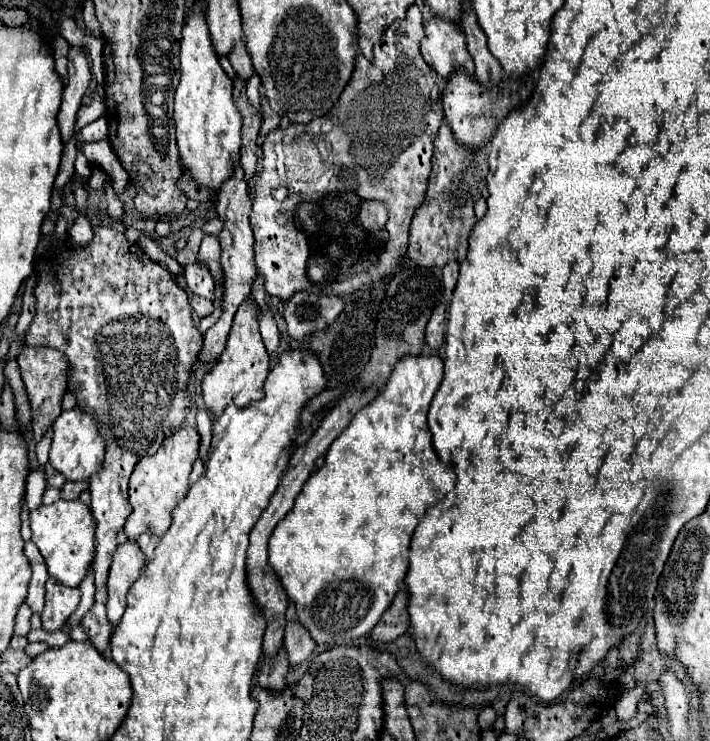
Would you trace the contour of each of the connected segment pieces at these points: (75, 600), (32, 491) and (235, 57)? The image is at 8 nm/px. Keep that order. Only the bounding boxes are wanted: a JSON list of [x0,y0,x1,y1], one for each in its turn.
[[41,578,81,630],[27,470,45,510],[229,42,255,82]]

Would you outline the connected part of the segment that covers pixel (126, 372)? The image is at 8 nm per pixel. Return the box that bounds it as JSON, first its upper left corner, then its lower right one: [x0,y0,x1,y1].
[25,226,203,654]

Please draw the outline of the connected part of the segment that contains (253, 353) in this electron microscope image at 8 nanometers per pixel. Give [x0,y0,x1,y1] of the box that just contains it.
[203,300,269,418]

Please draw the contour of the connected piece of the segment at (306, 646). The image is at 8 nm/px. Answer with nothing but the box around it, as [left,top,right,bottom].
[283,604,315,664]

